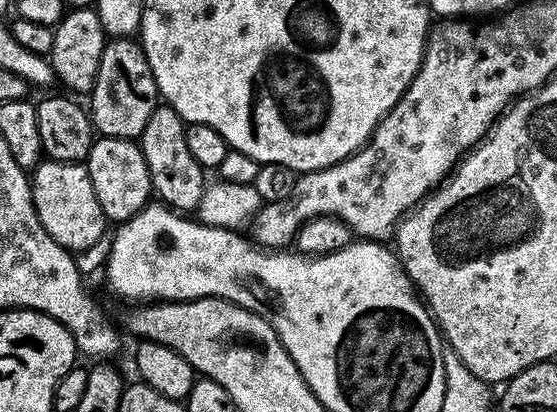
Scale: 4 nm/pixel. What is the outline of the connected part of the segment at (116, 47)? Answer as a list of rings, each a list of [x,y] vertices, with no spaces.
[[[110,38],[104,48],[104,56],[100,56],[96,84],[88,95],[88,113],[94,119],[95,131],[104,138],[141,139],[144,127],[159,104],[156,80],[152,76],[152,68],[148,68],[141,41]]]

